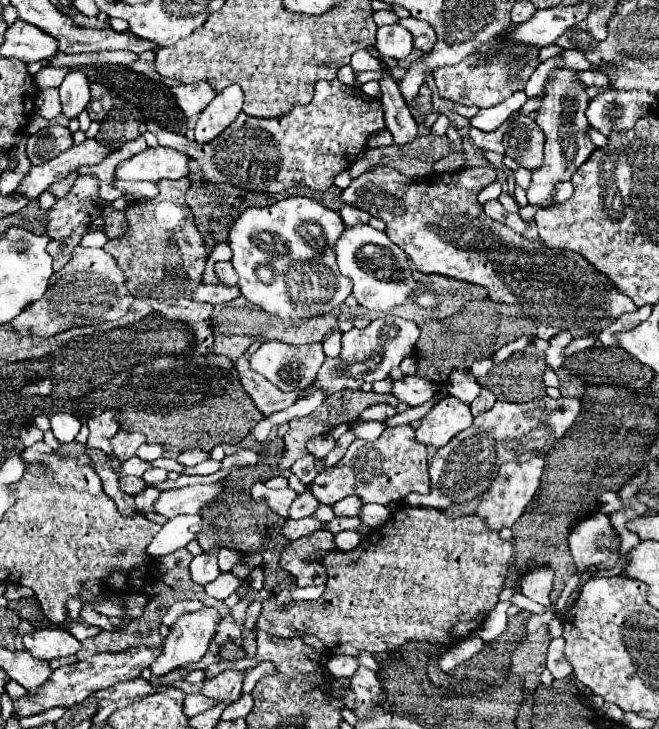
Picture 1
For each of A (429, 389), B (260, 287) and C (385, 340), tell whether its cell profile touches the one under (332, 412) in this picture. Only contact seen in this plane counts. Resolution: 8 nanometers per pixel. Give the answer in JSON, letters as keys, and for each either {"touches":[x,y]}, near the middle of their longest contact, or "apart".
{"A":{"touches":[398,399]},"B":"apart","C":{"touches":[343,390]}}

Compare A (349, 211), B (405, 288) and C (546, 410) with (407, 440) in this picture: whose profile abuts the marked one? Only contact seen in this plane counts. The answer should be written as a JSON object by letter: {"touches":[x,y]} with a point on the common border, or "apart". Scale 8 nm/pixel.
{"A":"apart","B":"apart","C":{"touches":[419,492]}}

